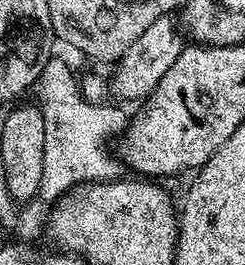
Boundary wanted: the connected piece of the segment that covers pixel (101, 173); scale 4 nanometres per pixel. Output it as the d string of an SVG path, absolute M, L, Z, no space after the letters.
M60 57L47 58L44 69L40 73L36 85L36 97L42 119L46 119L46 155L42 167L42 186L39 200L55 203L63 193L69 193L76 185L91 185L93 181L110 181L117 176L118 161L110 152L110 142L123 130L126 116L120 109L107 103L88 101L81 93L81 82L72 74L72 69Z

